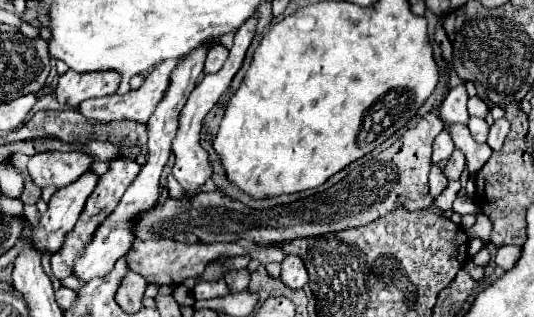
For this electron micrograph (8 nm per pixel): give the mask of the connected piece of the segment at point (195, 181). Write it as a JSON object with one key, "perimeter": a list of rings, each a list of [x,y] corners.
{"perimeter":[[[252,16],[250,20],[246,20],[246,24],[242,24],[242,28],[238,28],[238,32],[234,34],[234,46],[230,48],[230,56],[226,60],[226,64],[222,66],[220,72],[216,74],[208,74],[204,76],[194,92],[190,94],[190,98],[186,100],[182,112],[180,112],[180,128],[178,128],[178,134],[174,138],[174,144],[172,144],[172,152],[176,154],[176,162],[174,162],[174,168],[172,168],[172,176],[178,180],[178,184],[184,188],[184,190],[198,190],[206,180],[210,180],[212,176],[212,164],[208,160],[208,154],[206,150],[200,146],[200,128],[202,128],[202,120],[204,116],[212,110],[212,106],[218,102],[218,98],[228,90],[232,78],[236,76],[236,72],[240,70],[242,66],[242,60],[246,56],[246,50],[254,38],[254,32],[256,32],[256,24],[258,24],[258,16]]]}

